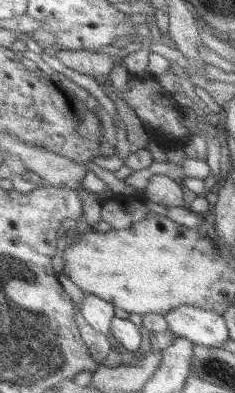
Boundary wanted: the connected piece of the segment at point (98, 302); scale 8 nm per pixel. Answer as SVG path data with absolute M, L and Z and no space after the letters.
M84 292L83 300L80 302L80 309L87 324L112 341L110 332L112 321L116 318L115 304L95 294Z

